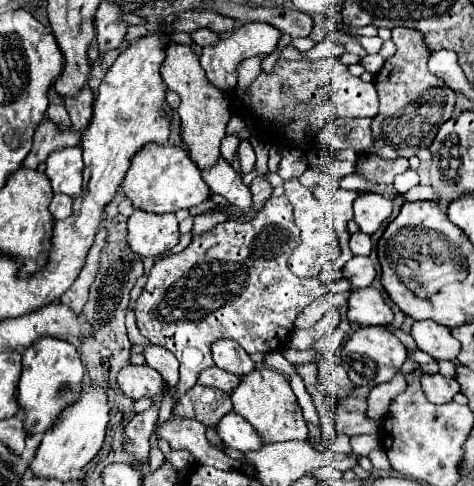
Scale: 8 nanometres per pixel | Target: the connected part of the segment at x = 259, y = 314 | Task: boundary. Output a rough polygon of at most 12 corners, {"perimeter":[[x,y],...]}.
{"perimeter":[[284,195],[152,267],[132,311],[180,361],[180,395],[234,339],[282,351],[294,319],[348,291],[340,257],[290,273]]}

